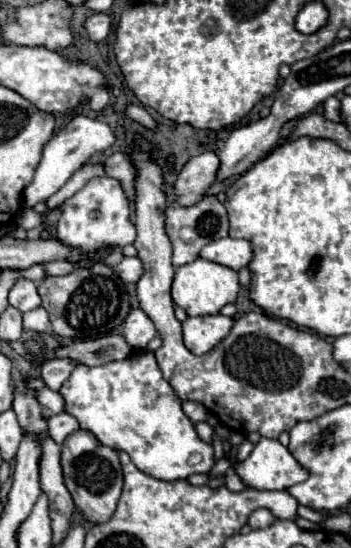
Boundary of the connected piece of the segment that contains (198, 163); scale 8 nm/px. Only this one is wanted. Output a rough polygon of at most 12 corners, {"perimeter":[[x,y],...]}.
{"perimeter":[[202,152],[178,174],[174,194],[180,206],[202,200],[218,180],[220,158]]}

